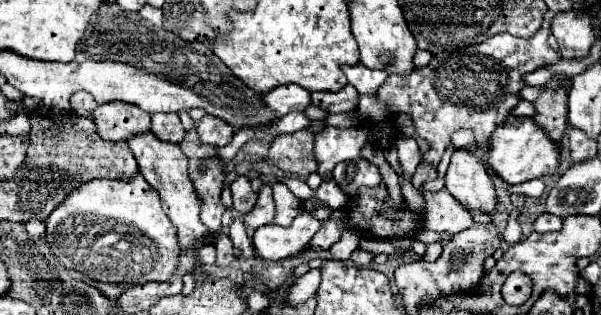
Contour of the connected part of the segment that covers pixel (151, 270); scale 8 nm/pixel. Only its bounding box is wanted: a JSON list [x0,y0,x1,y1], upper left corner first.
[39,175,179,283]

